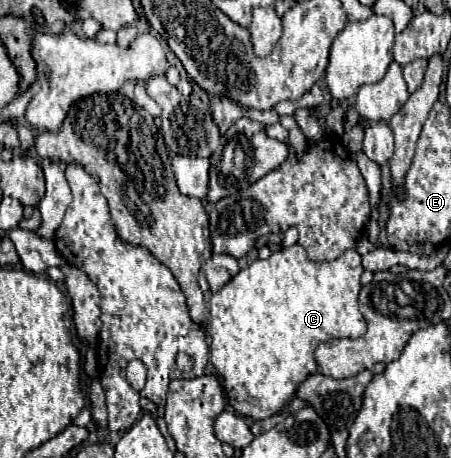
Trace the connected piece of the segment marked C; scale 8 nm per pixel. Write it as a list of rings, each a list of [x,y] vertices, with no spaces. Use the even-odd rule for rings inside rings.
[[[293,245],[289,249],[273,251],[265,261],[253,261],[221,291],[213,293],[207,325],[207,333],[211,335],[211,363],[223,379],[227,401],[237,415],[261,421],[279,413],[293,399],[297,387],[317,371],[313,351],[319,343],[335,337],[359,337],[365,333],[365,319],[357,307],[361,273],[361,255],[357,251],[345,251],[335,261],[313,263],[307,259],[301,245]]]

